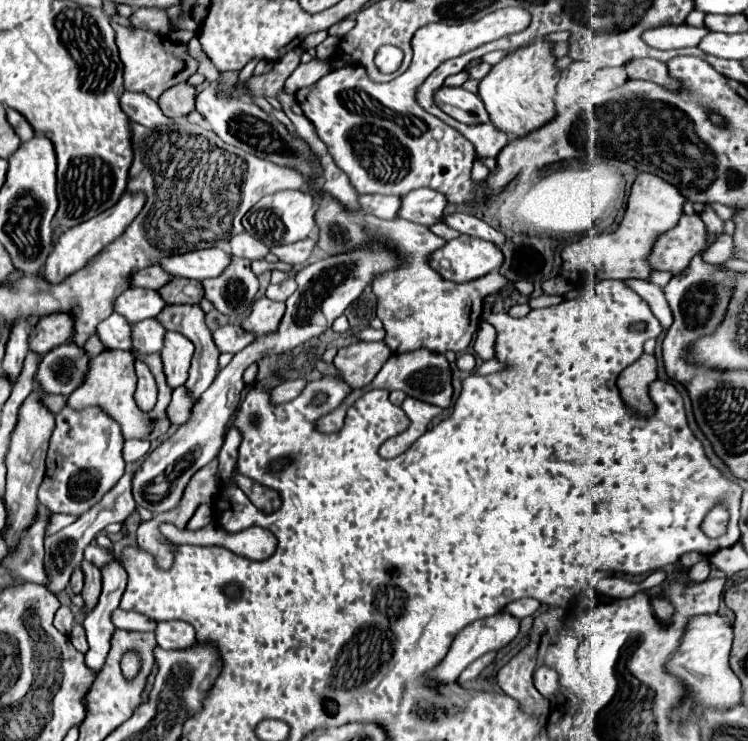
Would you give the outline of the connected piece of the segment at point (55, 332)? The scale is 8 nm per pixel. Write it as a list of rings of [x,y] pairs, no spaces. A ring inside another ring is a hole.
[[[50,314],[38,320],[28,334],[28,350],[44,356],[54,346],[64,344],[72,336],[72,318],[68,314]]]

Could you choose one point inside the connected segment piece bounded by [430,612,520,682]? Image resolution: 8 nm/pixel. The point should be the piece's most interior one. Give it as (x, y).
(493, 633)

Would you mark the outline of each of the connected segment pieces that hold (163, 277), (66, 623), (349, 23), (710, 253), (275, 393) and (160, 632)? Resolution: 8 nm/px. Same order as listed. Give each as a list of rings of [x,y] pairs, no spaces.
[[[148,266],[144,270],[138,270],[132,276],[130,286],[132,288],[150,288],[150,290],[158,290],[160,286],[164,286],[170,280],[170,276],[160,268],[160,266]]]
[[[60,606],[56,616],[54,616],[54,626],[58,632],[62,632],[64,636],[70,636],[70,630],[74,626],[74,614],[68,606]]]
[[[344,18],[344,20],[340,20],[338,24],[334,24],[334,26],[328,30],[328,34],[342,38],[342,36],[352,28],[352,26],[354,26],[354,20],[352,20],[352,18]]]
[[[722,234],[722,236],[702,254],[702,260],[708,262],[708,264],[722,264],[722,262],[730,260],[730,254],[732,254],[732,236]]]
[[[296,378],[296,380],[290,380],[286,384],[278,384],[274,390],[272,390],[272,400],[276,404],[282,404],[282,402],[290,402],[294,400],[296,396],[300,396],[300,392],[308,386],[308,380],[306,378]]]
[[[181,620],[158,622],[156,640],[166,650],[188,650],[196,644],[195,630],[191,624]]]

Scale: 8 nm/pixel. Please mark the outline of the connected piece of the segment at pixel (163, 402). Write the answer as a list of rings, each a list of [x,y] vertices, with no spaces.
[[[104,350],[100,352],[96,358],[90,360],[88,372],[84,382],[78,386],[78,390],[74,390],[68,398],[68,404],[74,408],[86,408],[90,404],[98,404],[102,406],[116,422],[120,422],[122,426],[122,434],[126,440],[130,438],[140,438],[140,440],[154,440],[160,438],[168,432],[170,428],[170,418],[168,418],[168,404],[170,404],[170,396],[172,396],[172,388],[166,384],[166,376],[162,370],[162,362],[160,362],[160,354],[150,354],[150,358],[146,358],[146,364],[150,366],[152,374],[156,376],[156,384],[158,384],[158,404],[154,408],[154,412],[142,412],[136,402],[134,402],[134,392],[136,392],[136,372],[134,372],[134,360],[124,356],[130,352],[124,350]]]

